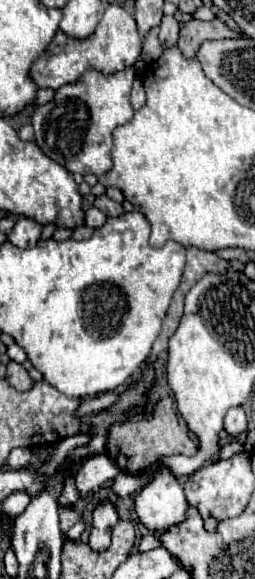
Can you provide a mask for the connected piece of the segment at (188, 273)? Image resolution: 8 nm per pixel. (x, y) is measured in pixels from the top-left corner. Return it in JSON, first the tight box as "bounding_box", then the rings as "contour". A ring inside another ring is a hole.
{"bounding_box":[181,247,229,297],"contour":[[[195,247],[187,249],[187,267],[183,271],[183,285],[181,285],[181,297],[187,293],[187,289],[203,277],[203,273],[223,273],[223,269],[229,269],[229,263],[225,259],[219,259],[215,253],[199,251]]]}

